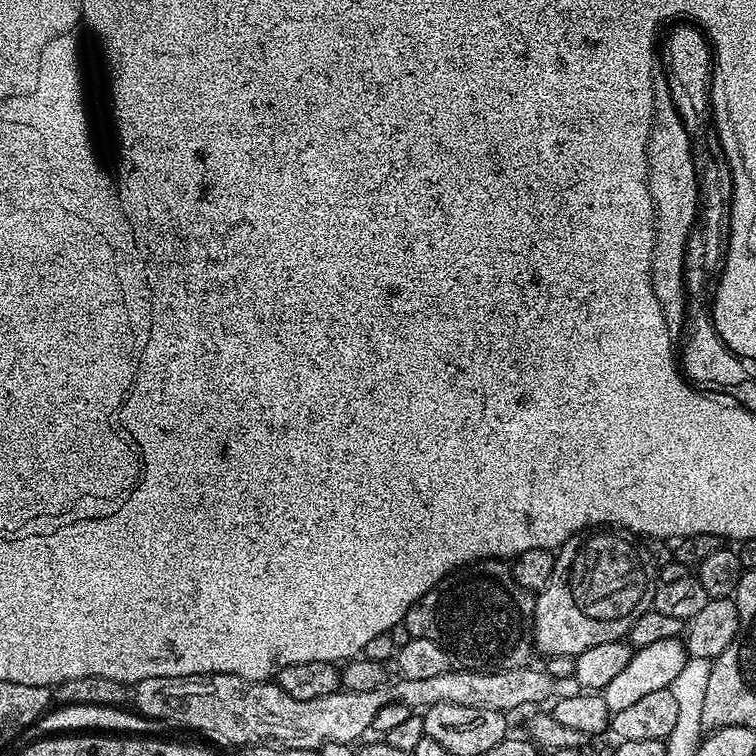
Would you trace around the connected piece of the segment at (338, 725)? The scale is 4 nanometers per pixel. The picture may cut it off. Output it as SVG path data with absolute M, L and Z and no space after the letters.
M529 666L526 668L502 668L499 670L459 670L460 672L453 672L447 670L434 676L434 678L423 678L414 681L405 680L403 678L397 679L397 684L392 682L385 683L383 688L375 688L369 692L350 692L341 690L334 694L326 694L326 698L310 698L309 700L299 700L290 694L286 694L286 690L280 688L279 683L265 682L263 680L243 680L240 676L234 674L214 674L213 676L182 676L180 678L146 678L142 682L134 685L134 705L135 711L143 716L148 716L150 719L160 719L162 723L166 724L169 729L173 728L189 728L192 732L201 732L208 741L213 745L221 744L224 748L237 748L243 749L245 746L271 746L273 748L306 748L309 750L319 750L324 744L347 744L351 745L352 740L356 740L365 731L366 733L371 729L372 719L374 714L378 714L378 710L382 710L382 706L387 704L405 704L410 710L427 710L438 706L439 704L453 704L454 706L474 706L478 710L494 710L495 712L503 712L511 714L515 708L524 708L527 704L540 704L552 692L552 680L543 672L542 669L536 668L537 666Z

